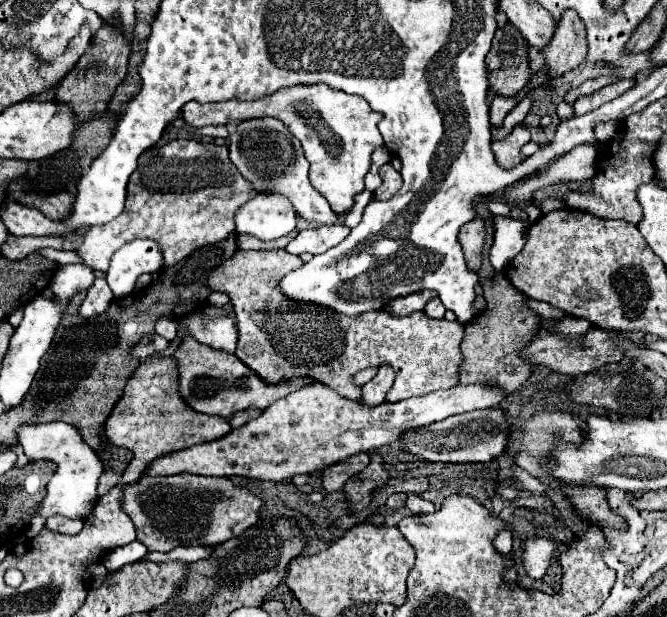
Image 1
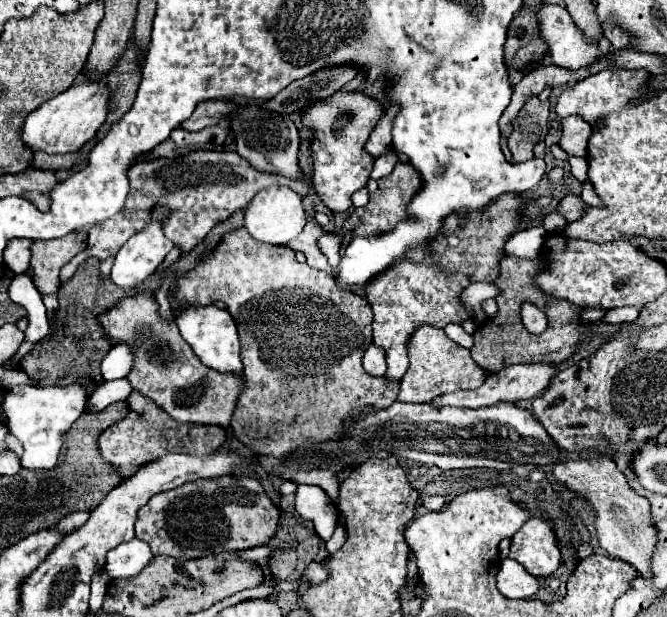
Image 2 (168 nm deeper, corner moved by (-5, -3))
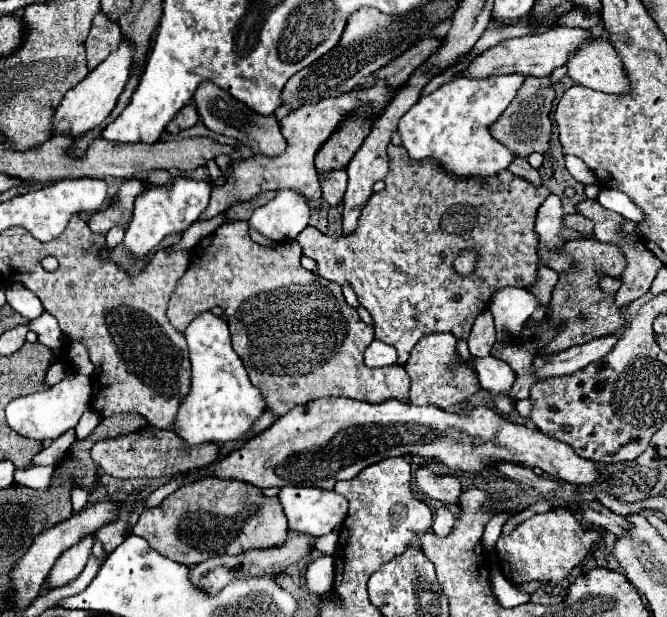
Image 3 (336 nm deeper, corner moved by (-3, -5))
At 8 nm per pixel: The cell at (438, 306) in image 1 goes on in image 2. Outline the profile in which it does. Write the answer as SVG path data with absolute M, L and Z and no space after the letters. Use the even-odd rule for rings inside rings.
M449 323L449 325L443 327L443 331L445 331L445 335L447 335L449 339L453 339L455 343L459 343L461 347L465 347L465 349L471 349L471 347L473 347L473 337L467 333L467 341L465 341L465 331L463 331L461 325Z

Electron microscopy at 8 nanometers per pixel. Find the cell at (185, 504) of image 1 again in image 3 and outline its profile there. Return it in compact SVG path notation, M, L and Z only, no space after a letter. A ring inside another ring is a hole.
M207 477L179 487L155 509L145 509L133 533L183 565L199 565L215 555L241 555L249 549L279 547L287 539L287 517L277 497L265 497L245 481Z

